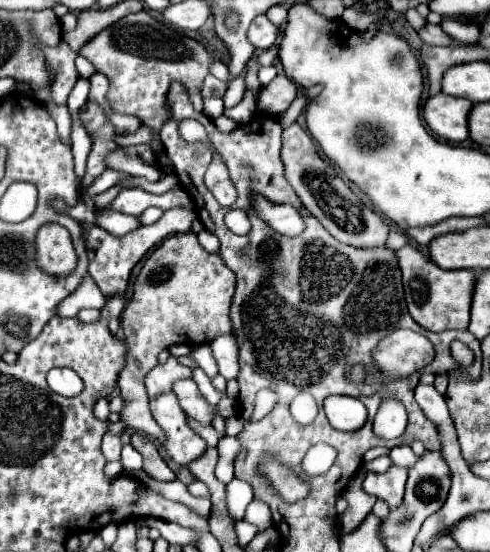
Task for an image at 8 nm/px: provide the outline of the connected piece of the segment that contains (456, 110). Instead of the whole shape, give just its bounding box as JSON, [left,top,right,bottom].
[425,93,473,143]

